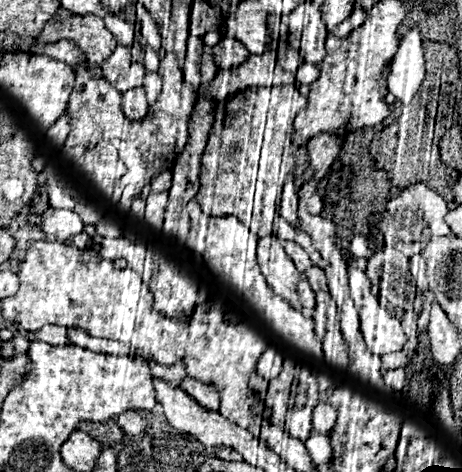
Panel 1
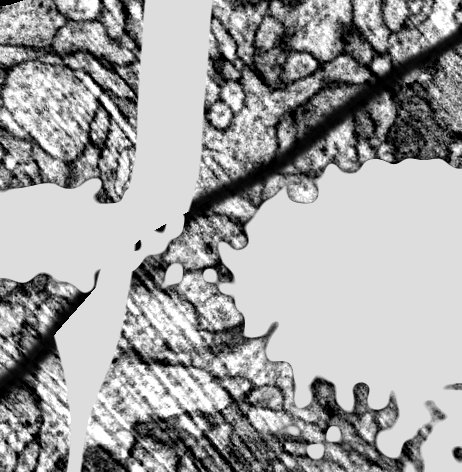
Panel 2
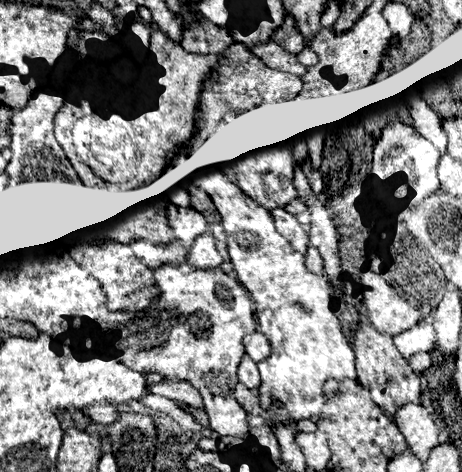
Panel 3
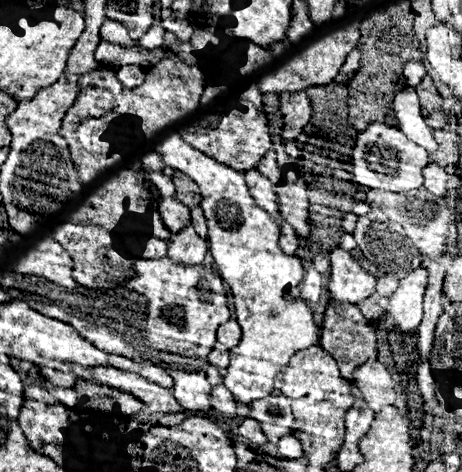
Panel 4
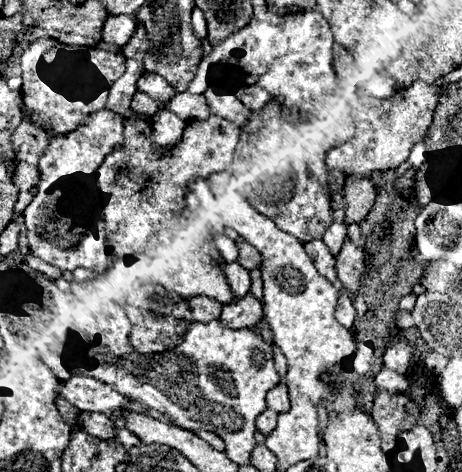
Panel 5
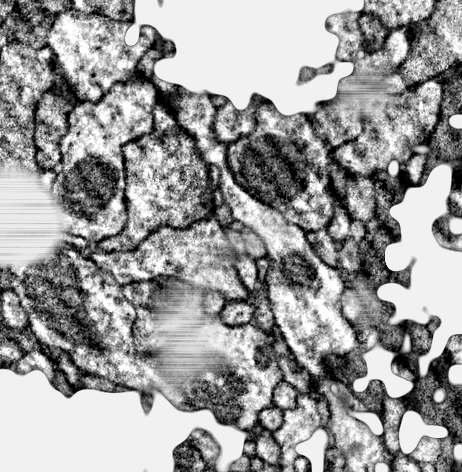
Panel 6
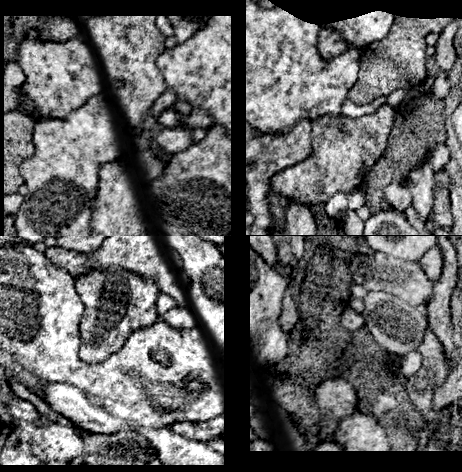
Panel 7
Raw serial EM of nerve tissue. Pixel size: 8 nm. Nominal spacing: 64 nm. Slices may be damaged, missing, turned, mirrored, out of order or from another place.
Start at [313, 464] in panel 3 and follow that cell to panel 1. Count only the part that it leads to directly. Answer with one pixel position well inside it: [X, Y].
[324, 419]

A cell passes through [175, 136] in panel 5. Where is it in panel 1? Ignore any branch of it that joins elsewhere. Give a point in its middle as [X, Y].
[135, 100]

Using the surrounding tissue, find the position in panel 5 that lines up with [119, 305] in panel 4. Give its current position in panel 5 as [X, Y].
[174, 364]

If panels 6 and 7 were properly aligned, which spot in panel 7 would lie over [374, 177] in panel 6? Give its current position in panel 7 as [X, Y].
[320, 199]

